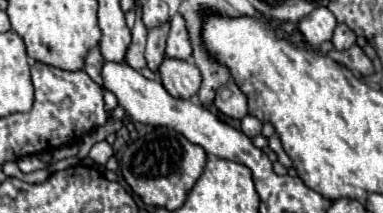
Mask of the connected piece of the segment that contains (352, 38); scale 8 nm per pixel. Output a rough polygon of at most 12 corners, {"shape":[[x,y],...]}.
{"shape":[[338,25],[332,37],[336,51],[356,43],[356,35],[346,25]]}

